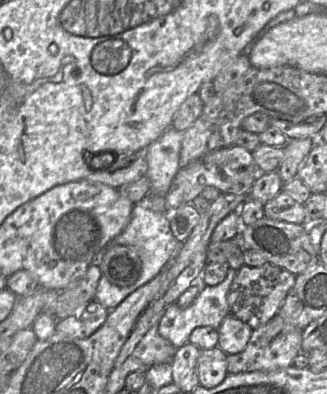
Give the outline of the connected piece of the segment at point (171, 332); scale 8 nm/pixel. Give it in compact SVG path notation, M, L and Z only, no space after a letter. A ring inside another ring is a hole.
M229 268L221 283L215 286L206 285L193 303L185 309L178 307L176 303L168 305L159 324L159 334L169 340L176 348L179 348L188 343L192 331L197 327L210 326L218 330L224 318L230 313L227 296L236 273L237 270Z

